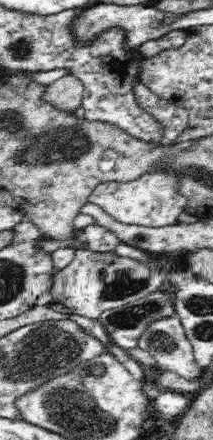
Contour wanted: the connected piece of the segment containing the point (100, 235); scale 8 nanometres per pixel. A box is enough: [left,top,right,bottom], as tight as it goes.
[39,223,120,254]

